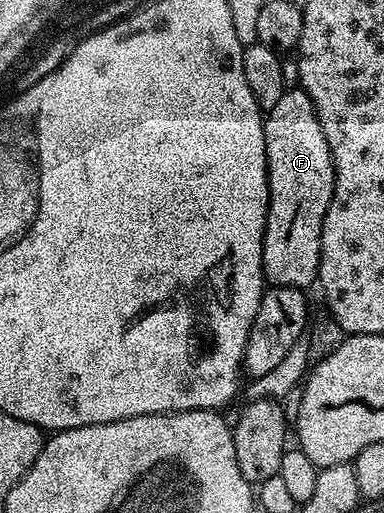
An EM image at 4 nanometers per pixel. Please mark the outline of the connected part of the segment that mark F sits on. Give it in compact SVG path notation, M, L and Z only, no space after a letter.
M288 88L277 100L277 108L266 111L263 120L267 153L267 223L263 233L263 276L273 286L314 287L319 277L321 228L335 191L335 165L319 123L313 100L301 88Z

